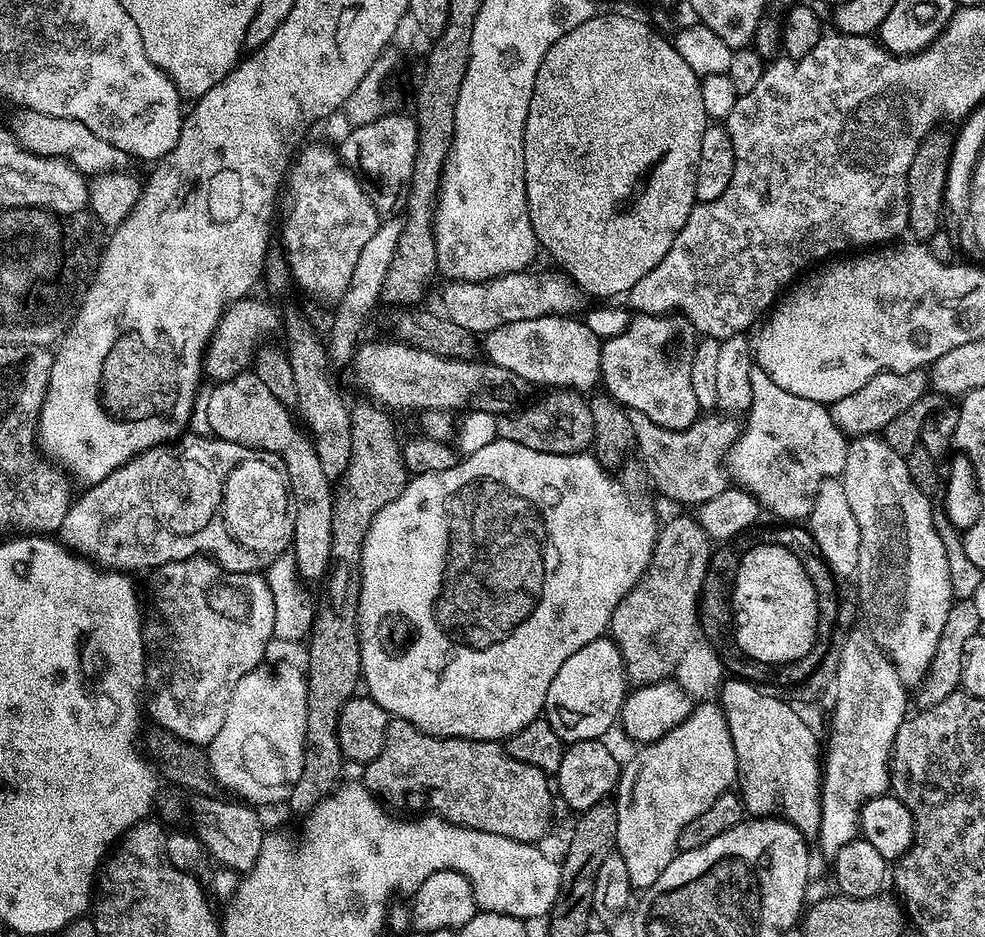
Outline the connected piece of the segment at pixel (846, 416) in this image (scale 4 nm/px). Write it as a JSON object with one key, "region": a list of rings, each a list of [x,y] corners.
{"region":[[[919,368],[909,372],[883,372],[870,378],[870,382],[862,386],[862,390],[854,390],[854,394],[846,394],[846,398],[838,398],[838,402],[830,406],[832,420],[852,438],[880,434],[893,418],[898,418],[902,410],[918,402],[918,398],[922,398],[929,388],[930,376],[925,369]]]}

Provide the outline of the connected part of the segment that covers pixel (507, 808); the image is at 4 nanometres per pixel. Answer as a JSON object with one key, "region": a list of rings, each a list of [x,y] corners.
{"region":[[[392,718],[382,754],[363,765],[362,772],[364,787],[393,809],[429,812],[463,828],[502,834],[523,844],[536,844],[553,827],[554,788],[549,773],[510,758],[503,743],[494,740],[431,736],[410,722]]]}

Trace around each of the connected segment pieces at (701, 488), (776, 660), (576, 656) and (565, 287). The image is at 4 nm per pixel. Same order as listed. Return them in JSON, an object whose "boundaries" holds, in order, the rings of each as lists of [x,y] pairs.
{"boundaries":[[[[641,412],[635,413],[634,423],[636,425],[635,451],[640,452],[640,460],[644,463],[649,478],[656,483],[657,490],[666,499],[677,500],[680,504],[699,506],[728,489],[730,486],[730,477],[726,467],[728,451],[734,446],[736,439],[740,437],[742,427],[741,421],[735,415],[701,414],[696,417],[696,421],[682,430],[670,430],[666,426],[658,426],[658,422],[650,422],[650,418],[646,418],[646,414]]],[[[761,542],[756,544],[744,557],[739,557],[734,573],[730,580],[730,623],[732,637],[744,655],[758,662],[767,664],[785,664],[794,662],[806,654],[810,654],[810,646],[816,641],[818,622],[818,598],[816,588],[810,582],[802,562],[777,544]]],[[[601,638],[586,642],[586,646],[570,654],[558,674],[554,674],[550,690],[546,690],[543,715],[550,726],[554,726],[554,734],[558,734],[565,745],[604,738],[612,724],[614,728],[617,723],[629,688],[628,678],[624,674],[624,659],[614,641],[611,638]]],[[[527,271],[511,272],[482,282],[444,282],[441,283],[440,293],[436,296],[435,307],[441,316],[454,322],[454,326],[462,326],[464,330],[473,334],[488,333],[504,323],[571,313],[571,308],[582,300],[581,293],[563,272],[551,271],[538,272],[535,275]]]]}

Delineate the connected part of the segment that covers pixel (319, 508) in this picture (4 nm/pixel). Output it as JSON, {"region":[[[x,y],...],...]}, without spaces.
{"region":[[[241,371],[239,376],[217,383],[213,388],[216,389],[209,394],[204,404],[204,416],[208,419],[207,431],[217,440],[234,442],[258,451],[270,451],[280,456],[288,475],[288,491],[294,513],[290,552],[296,560],[301,581],[323,581],[330,564],[334,488],[322,470],[315,444],[296,429],[297,421],[289,405],[274,398],[266,382],[259,380],[255,371]]]}

